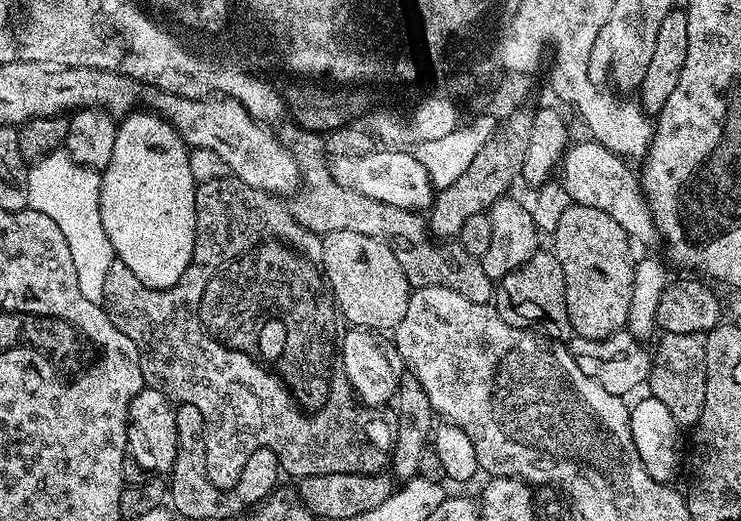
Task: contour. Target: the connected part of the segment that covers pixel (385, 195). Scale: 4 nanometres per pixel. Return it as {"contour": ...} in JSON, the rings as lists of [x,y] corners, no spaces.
{"contour":[[[374,150],[362,158],[346,158],[342,167],[332,168],[334,182],[344,184],[346,190],[354,190],[358,194],[366,194],[366,198],[374,198],[374,202],[386,202],[386,206],[411,208],[423,213],[431,209],[434,199],[432,176],[428,173],[429,165],[419,155],[408,150]]]}

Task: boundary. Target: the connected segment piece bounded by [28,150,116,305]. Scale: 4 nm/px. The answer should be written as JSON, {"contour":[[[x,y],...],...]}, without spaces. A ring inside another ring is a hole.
{"contour":[[[57,150],[35,161],[28,169],[28,207],[46,214],[62,230],[66,246],[74,258],[74,271],[78,273],[78,290],[90,302],[103,305],[106,273],[110,271],[116,251],[112,249],[106,230],[102,230],[100,217],[101,173],[74,162],[70,154]]]}

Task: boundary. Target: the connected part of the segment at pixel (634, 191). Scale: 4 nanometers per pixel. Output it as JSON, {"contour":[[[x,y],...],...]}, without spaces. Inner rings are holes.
{"contour":[[[584,138],[581,144],[573,143],[565,152],[562,163],[558,168],[558,176],[561,176],[562,187],[567,192],[571,203],[582,206],[594,206],[594,210],[602,210],[602,214],[610,214],[622,230],[626,230],[628,239],[640,244],[644,250],[656,250],[661,247],[660,231],[652,217],[652,211],[648,206],[648,200],[644,197],[644,191],[640,186],[640,177],[634,171],[631,172],[629,161],[621,156],[615,156],[606,146],[599,144],[597,140]]]}

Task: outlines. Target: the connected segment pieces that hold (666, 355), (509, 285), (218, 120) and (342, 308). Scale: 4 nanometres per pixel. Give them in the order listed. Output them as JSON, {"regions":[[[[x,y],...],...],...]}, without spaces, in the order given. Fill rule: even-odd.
{"regions":[[[[665,332],[659,340],[660,345],[654,348],[647,391],[670,409],[674,422],[678,422],[681,429],[691,429],[698,422],[706,402],[706,335]]],[[[538,250],[518,270],[499,281],[498,288],[508,292],[506,319],[527,326],[551,339],[567,342],[574,333],[566,310],[566,282],[555,252]]],[[[155,90],[148,94],[147,107],[170,121],[189,149],[214,150],[214,154],[226,162],[229,173],[246,182],[246,186],[254,186],[254,190],[271,192],[281,198],[291,197],[299,189],[302,173],[292,153],[238,101],[229,98],[195,100]]],[[[354,230],[329,232],[323,237],[323,241],[324,274],[339,315],[343,319],[345,316],[352,323],[349,325],[359,326],[364,330],[395,329],[402,314],[406,314],[410,285],[402,270],[402,262],[398,262],[398,258],[394,258],[394,250],[390,250],[390,246],[386,246],[386,242],[382,242],[378,238],[370,238],[366,234],[354,234]]]]}

